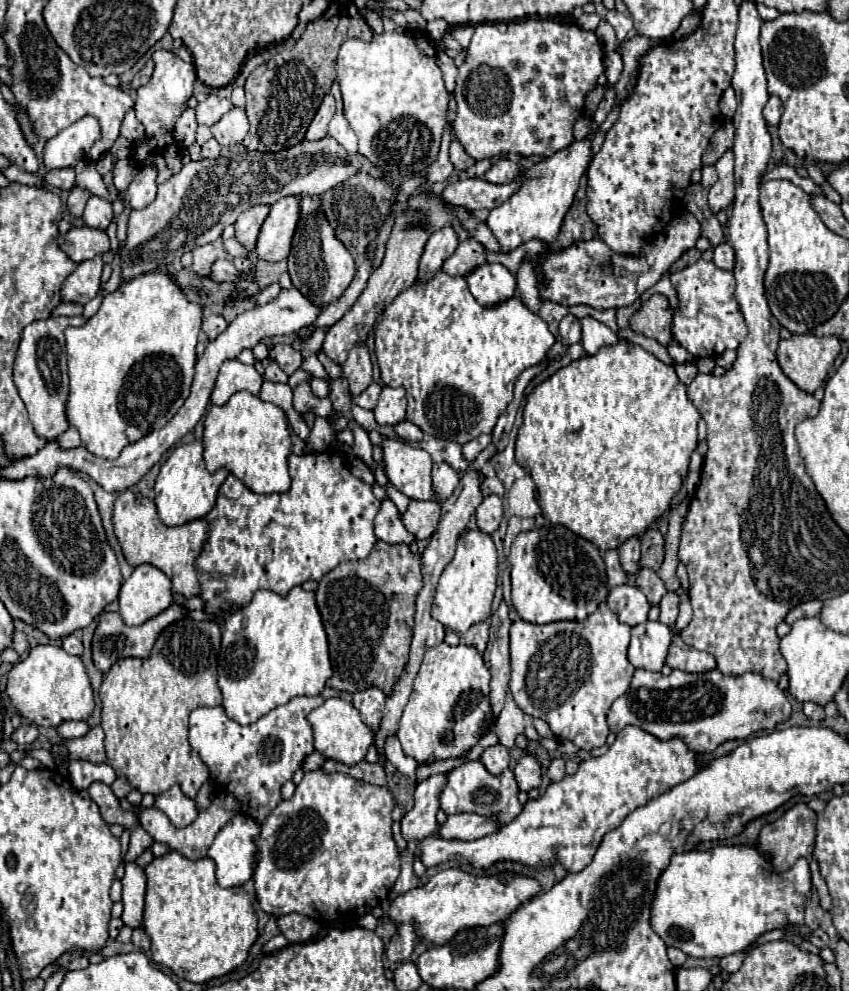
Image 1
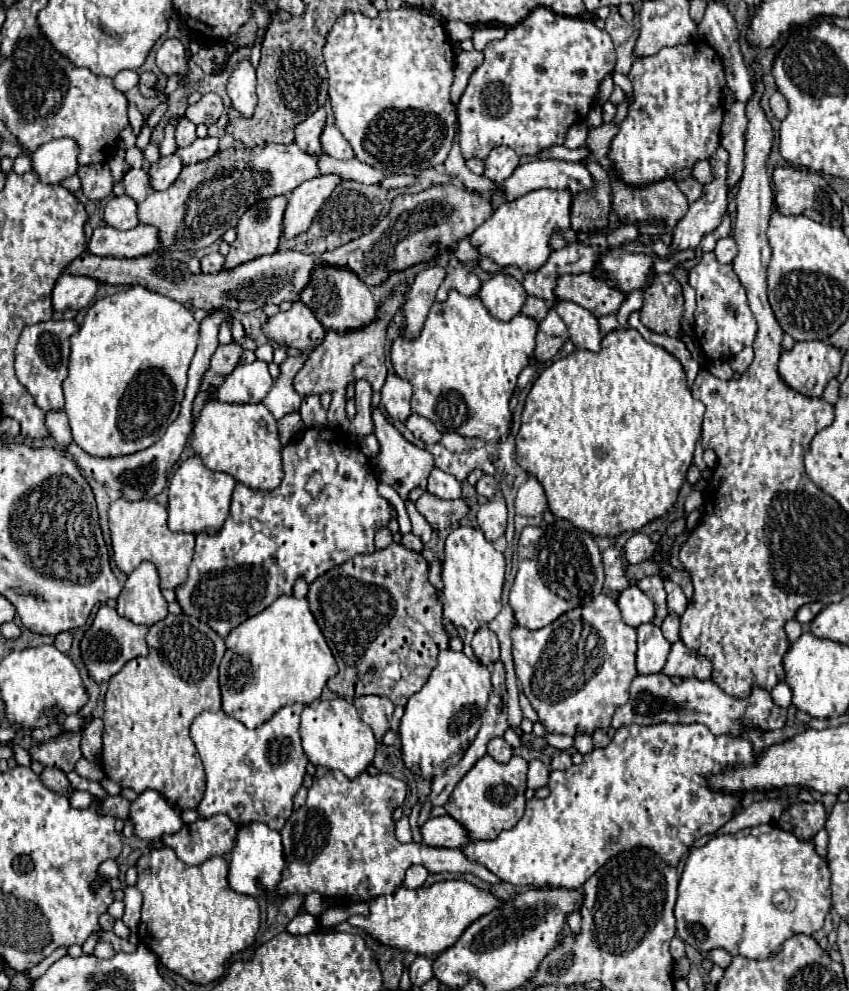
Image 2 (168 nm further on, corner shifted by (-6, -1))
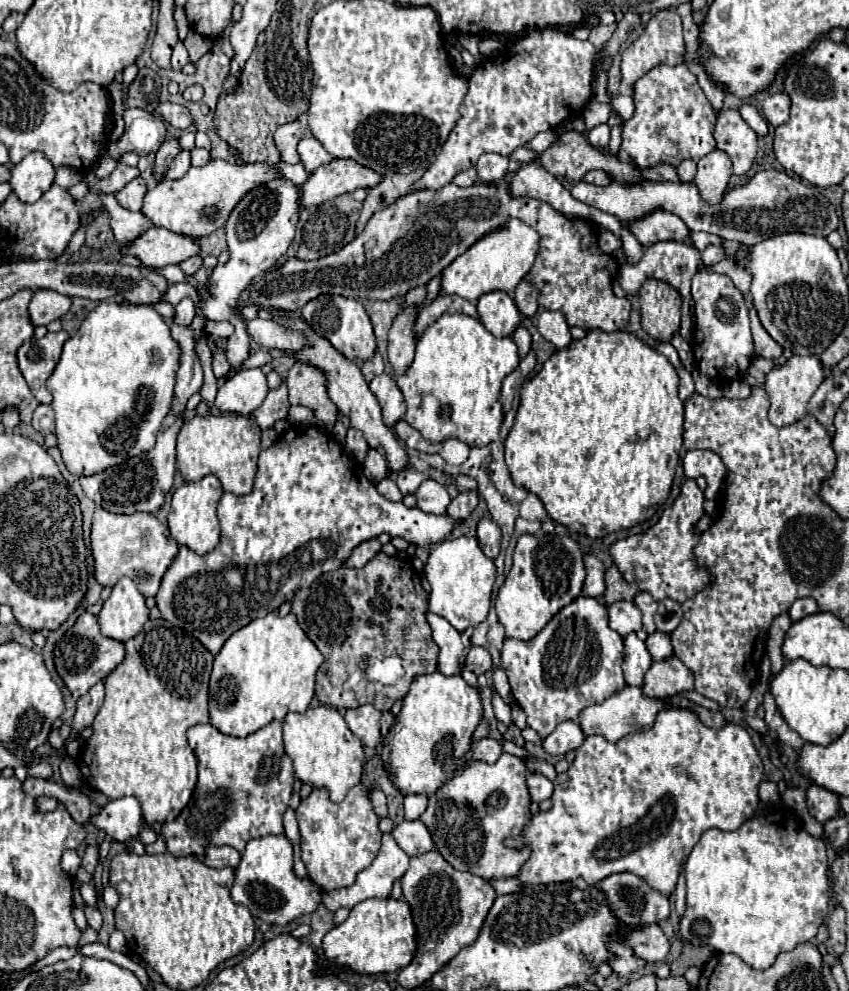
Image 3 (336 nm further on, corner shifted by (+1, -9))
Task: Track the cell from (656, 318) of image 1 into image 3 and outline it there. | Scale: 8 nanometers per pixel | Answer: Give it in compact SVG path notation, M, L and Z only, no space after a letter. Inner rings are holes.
M649 279L639 291L641 327L657 341L671 341L679 331L681 295L669 283Z

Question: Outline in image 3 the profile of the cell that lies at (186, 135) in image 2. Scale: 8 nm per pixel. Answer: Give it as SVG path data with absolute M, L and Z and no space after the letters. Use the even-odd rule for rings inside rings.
M165 139L165 143L159 147L157 151L157 159L155 159L155 169L157 169L157 175L163 177L165 169L169 167L169 163L179 155L181 151L181 145L179 145L179 139Z

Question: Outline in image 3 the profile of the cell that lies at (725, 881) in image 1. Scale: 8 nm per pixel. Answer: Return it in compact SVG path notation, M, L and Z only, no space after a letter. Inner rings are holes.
M769 809L763 815L745 821L739 829L735 831L719 831L719 829L709 829L703 833L701 841L693 847L691 855L687 857L685 863L685 879L687 879L687 909L679 921L679 935L685 939L685 943L691 945L709 945L717 953L733 953L741 957L749 967L753 969L769 969L781 949L793 949L799 943L807 943L817 935L817 929L821 927L827 911L829 911L829 885L827 885L827 851L823 839L813 839L805 829L797 823L797 819L787 811L787 809Z

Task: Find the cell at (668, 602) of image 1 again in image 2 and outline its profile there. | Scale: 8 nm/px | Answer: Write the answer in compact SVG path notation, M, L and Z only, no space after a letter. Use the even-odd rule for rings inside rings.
M668 615L664 621L662 621L662 633L668 641L678 641L680 635L678 635L678 627L680 627L680 619L676 615Z

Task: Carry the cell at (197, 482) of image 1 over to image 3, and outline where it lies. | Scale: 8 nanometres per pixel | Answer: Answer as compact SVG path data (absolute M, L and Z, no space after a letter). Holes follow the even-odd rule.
M207 475L199 481L187 481L175 489L171 497L169 531L179 545L187 545L199 555L209 553L219 543L219 521L217 521L217 503L223 495L223 487L215 475Z

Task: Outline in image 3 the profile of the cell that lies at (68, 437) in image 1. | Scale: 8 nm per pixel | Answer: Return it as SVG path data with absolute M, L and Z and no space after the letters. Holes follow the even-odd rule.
M39 405L33 413L33 429L39 431L43 437L51 435L55 431L55 413L51 405Z

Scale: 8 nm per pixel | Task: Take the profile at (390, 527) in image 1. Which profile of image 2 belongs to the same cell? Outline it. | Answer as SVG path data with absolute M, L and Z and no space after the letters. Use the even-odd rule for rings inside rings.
M380 529L380 531L376 533L376 539L374 539L374 547L376 547L376 551L386 549L390 543L392 543L392 533L390 533L388 529Z

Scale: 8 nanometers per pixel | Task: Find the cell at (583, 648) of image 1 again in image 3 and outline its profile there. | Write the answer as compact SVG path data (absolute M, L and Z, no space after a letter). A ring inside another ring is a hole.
M579 595L571 605L563 607L533 639L505 639L501 649L501 667L509 677L513 697L527 715L527 725L543 739L561 721L579 721L585 707L601 703L625 687L621 659L623 637L611 631L607 607L585 595Z

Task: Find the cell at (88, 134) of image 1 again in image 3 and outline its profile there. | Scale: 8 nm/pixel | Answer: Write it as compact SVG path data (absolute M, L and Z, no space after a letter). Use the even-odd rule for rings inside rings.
M33 151L19 165L15 165L9 183L21 201L35 203L53 185L55 173L55 165L45 159L41 151Z

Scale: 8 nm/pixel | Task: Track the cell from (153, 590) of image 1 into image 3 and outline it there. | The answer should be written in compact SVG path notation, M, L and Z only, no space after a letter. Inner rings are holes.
M123 577L111 591L111 597L103 603L103 611L99 613L99 625L101 625L101 633L105 637L117 639L117 641L129 641L133 635L141 633L141 627L145 625L145 621L149 621L149 609L145 605L145 597L137 591L137 585L133 583L133 579Z

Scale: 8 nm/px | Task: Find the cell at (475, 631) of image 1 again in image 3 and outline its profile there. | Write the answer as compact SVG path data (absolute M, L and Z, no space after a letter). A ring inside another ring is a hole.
M471 647L465 657L465 667L475 675L491 671L491 655L485 647Z

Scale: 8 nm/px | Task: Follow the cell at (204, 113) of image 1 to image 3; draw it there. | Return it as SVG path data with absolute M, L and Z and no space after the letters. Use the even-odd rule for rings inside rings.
M161 103L157 111L163 115L165 121L169 121L175 129L187 129L195 123L191 111L183 105L173 105L173 103Z

